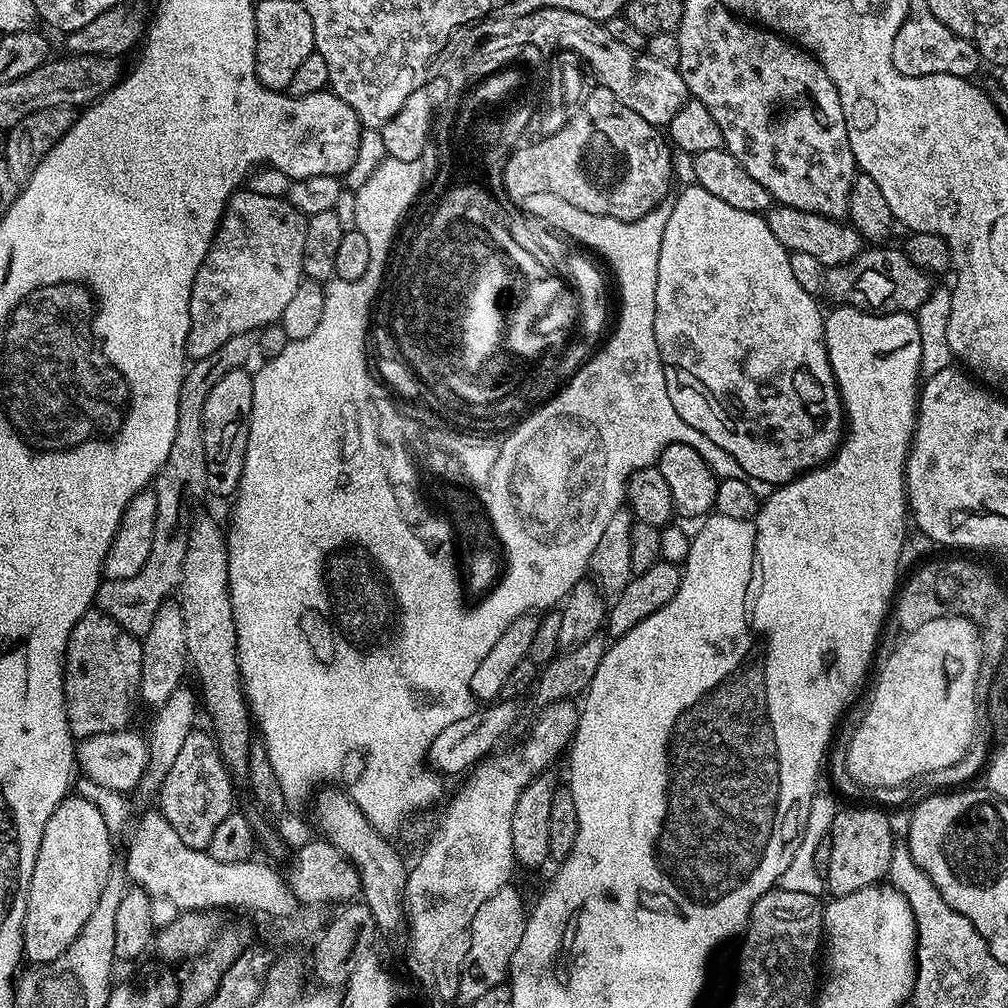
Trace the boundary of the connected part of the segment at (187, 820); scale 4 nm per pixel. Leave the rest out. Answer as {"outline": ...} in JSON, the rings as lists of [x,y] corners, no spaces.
{"outline":[[[194,730],[190,733],[174,766],[167,768],[163,776],[164,789],[160,792],[158,811],[166,818],[166,822],[170,822],[170,826],[174,826],[174,834],[178,834],[178,838],[182,838],[186,846],[207,849],[214,829],[226,819],[226,814],[234,811],[234,780],[220,757],[215,735],[208,730]]]}

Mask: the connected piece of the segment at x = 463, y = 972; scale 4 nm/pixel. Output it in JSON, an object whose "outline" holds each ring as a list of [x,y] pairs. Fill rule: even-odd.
{"outline":[[[505,886],[498,890],[498,894],[490,894],[482,906],[478,906],[478,914],[474,914],[470,932],[470,950],[467,951],[465,961],[461,964],[458,978],[457,1001],[467,1006],[482,998],[489,990],[509,979],[512,970],[514,950],[518,950],[518,942],[522,942],[522,930],[526,919],[526,904],[520,897],[520,892],[513,886]]]}

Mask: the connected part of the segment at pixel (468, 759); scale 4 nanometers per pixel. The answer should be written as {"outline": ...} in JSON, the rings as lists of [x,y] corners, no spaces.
{"outline":[[[501,698],[487,706],[477,707],[470,714],[466,714],[466,718],[458,718],[458,722],[446,726],[446,730],[442,730],[438,738],[434,738],[426,757],[427,763],[445,777],[456,776],[459,772],[464,774],[475,768],[481,760],[497,751],[496,743],[515,726],[516,719],[520,716],[518,705],[516,700]]]}

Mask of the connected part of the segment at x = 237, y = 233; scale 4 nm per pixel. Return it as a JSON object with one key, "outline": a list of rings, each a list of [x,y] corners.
{"outline":[[[237,190],[228,199],[226,210],[220,219],[220,225],[216,228],[216,237],[198,270],[198,274],[192,283],[192,293],[190,294],[190,334],[188,335],[187,355],[192,360],[206,358],[206,354],[214,354],[218,346],[224,345],[230,338],[235,338],[238,334],[246,334],[257,330],[264,330],[267,324],[275,325],[282,318],[282,310],[286,310],[286,305],[292,299],[292,295],[298,291],[301,280],[305,279],[304,267],[302,266],[302,250],[306,246],[306,226],[308,217],[303,216],[298,209],[288,201],[287,198],[267,197],[263,194],[256,194],[249,190]]]}

